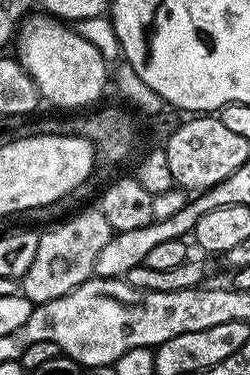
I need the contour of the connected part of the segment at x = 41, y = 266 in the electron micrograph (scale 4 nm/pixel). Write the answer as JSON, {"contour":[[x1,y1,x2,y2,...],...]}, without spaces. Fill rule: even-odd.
{"contour":[[98,207,86,209,51,229,41,230,38,233,36,259,32,259,32,267,28,267,20,279,21,296,28,298,35,306,47,305,52,299,60,299,91,280,95,276,96,255,100,255,111,235,108,219,104,219]]}

